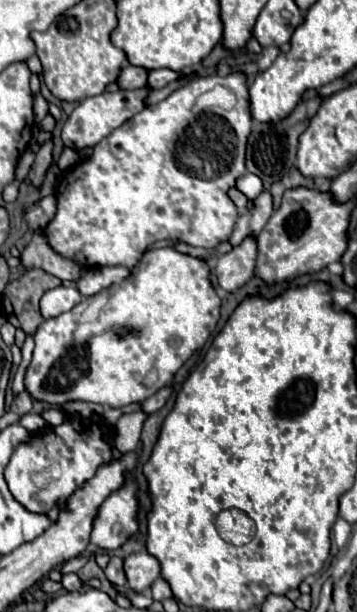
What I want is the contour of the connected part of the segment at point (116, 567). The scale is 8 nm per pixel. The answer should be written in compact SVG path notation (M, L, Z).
M111 557L107 569L105 569L105 575L107 579L115 585L115 587L123 587L127 585L127 577L125 577L125 571L123 571L123 559L119 557Z

